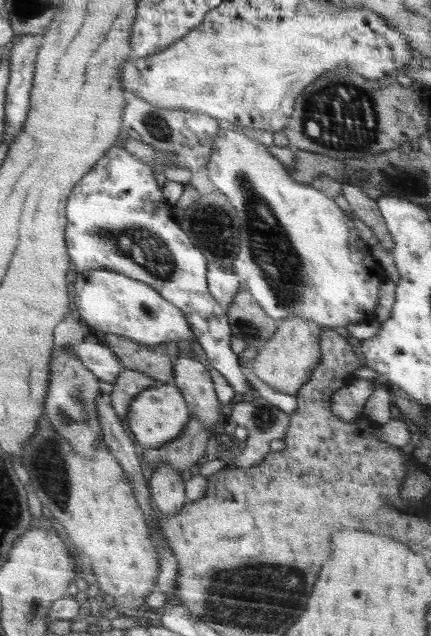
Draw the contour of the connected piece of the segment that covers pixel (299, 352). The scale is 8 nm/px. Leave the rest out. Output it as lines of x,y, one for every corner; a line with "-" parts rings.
290,317
290,319
277,322
272,337
250,361
252,373
266,386
293,396
296,395
309,382
322,360
322,329
322,325
308,321
308,319
300,319
300,317

